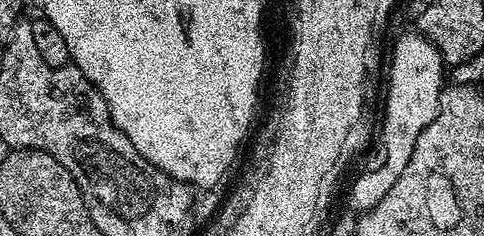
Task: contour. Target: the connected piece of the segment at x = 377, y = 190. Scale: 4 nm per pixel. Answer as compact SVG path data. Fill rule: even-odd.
M420 32L405 34L393 46L393 55L389 58L389 91L385 94L385 119L381 122L381 150L385 153L385 159L378 166L373 166L370 170L365 170L353 182L353 187L349 190L349 202L357 209L357 212L364 212L371 209L391 190L395 180L403 176L403 168L407 168L407 160L411 160L411 152L415 152L415 140L435 120L439 100L443 89L441 77L446 77L447 67L441 60L441 53L425 39Z

